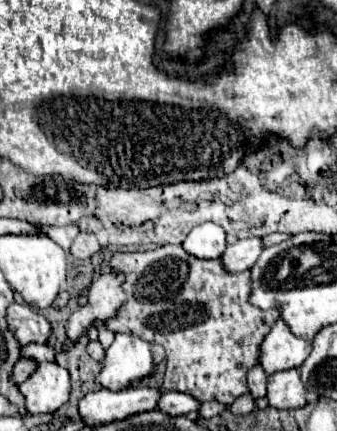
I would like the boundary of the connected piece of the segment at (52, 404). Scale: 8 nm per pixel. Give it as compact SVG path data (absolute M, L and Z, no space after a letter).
M41 363L19 389L25 395L27 411L31 415L55 413L69 399L69 373L57 363Z

